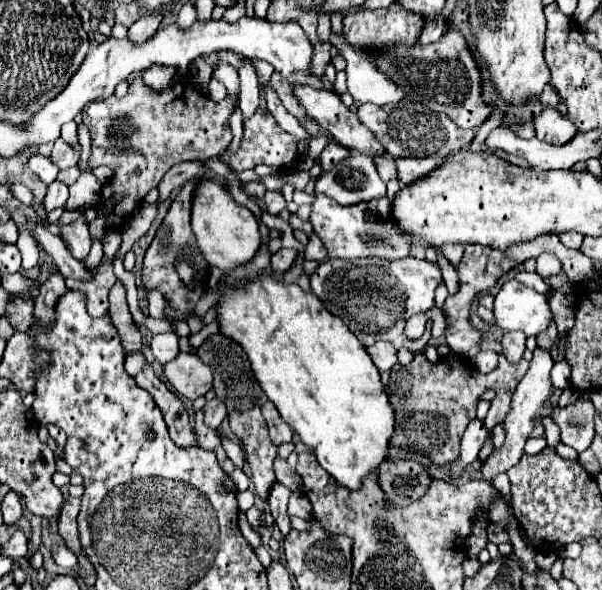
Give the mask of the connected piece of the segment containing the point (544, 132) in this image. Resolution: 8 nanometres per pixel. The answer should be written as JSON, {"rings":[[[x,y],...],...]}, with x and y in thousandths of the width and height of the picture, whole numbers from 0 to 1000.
{"rings":[[[905,181],[905,188],[899,188],[889,198],[885,215],[889,232],[915,246],[939,246],[962,225],[958,215],[942,198],[935,198],[922,181]]]}

